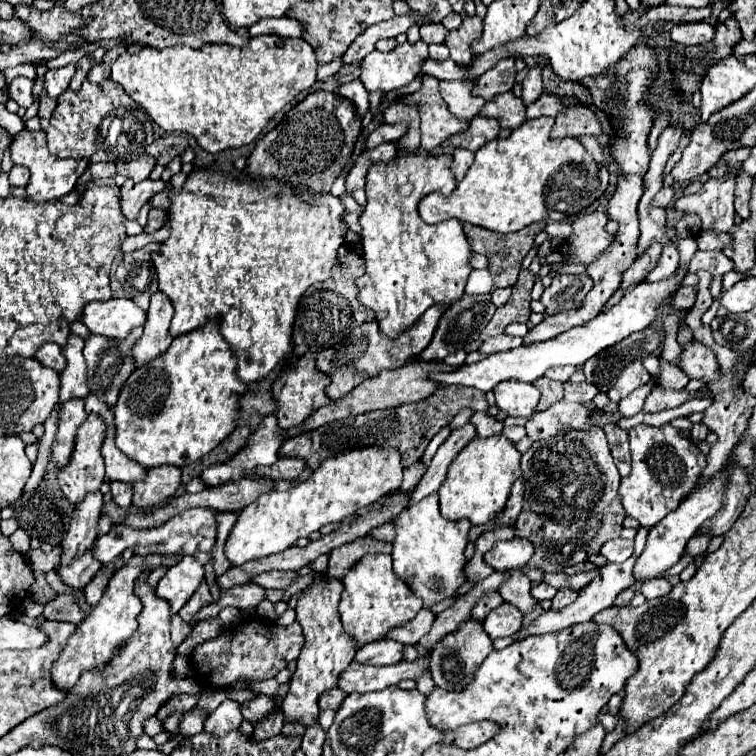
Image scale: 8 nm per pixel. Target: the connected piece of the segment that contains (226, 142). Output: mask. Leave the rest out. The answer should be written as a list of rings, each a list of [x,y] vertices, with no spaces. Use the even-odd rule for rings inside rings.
[[[277,35],[251,37],[247,47],[239,49],[231,45],[203,45],[201,49],[187,45],[175,45],[171,49],[143,47],[137,55],[121,55],[111,67],[111,79],[119,83],[161,129],[185,131],[209,153],[251,143],[275,113],[315,83],[315,73],[317,59],[313,47],[303,39],[281,39]]]

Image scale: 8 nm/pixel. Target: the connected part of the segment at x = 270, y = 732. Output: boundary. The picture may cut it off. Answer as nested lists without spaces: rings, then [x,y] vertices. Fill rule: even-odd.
[[[279,707],[267,715],[267,719],[259,721],[255,725],[255,731],[253,731],[253,741],[263,741],[263,739],[269,739],[269,737],[275,737],[281,733],[281,727],[283,727],[283,711],[279,711]]]

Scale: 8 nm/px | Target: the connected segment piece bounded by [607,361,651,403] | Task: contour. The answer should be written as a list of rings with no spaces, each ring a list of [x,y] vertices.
[[[633,361],[633,363],[629,363],[629,365],[621,371],[619,379],[609,387],[607,395],[609,395],[611,401],[619,403],[619,401],[623,399],[623,397],[627,397],[633,389],[637,389],[637,387],[649,383],[649,381],[651,381],[651,375],[645,371],[645,367],[641,365],[641,361]]]

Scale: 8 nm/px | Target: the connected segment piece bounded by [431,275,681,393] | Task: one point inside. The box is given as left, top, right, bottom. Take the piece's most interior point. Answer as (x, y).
(636, 310)

